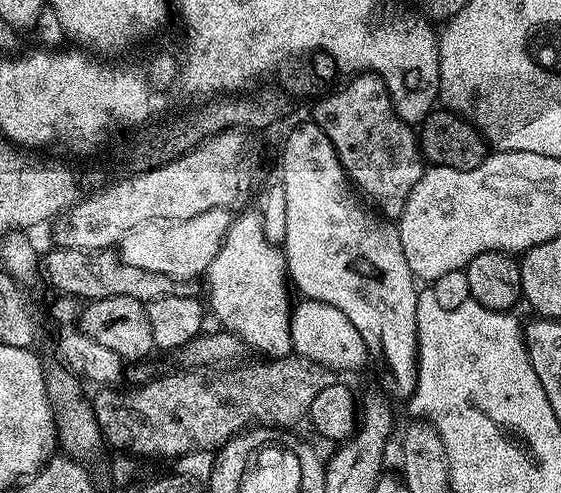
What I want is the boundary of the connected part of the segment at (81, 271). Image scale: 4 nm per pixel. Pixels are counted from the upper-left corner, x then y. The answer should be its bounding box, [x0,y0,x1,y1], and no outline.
[40,246,175,303]

